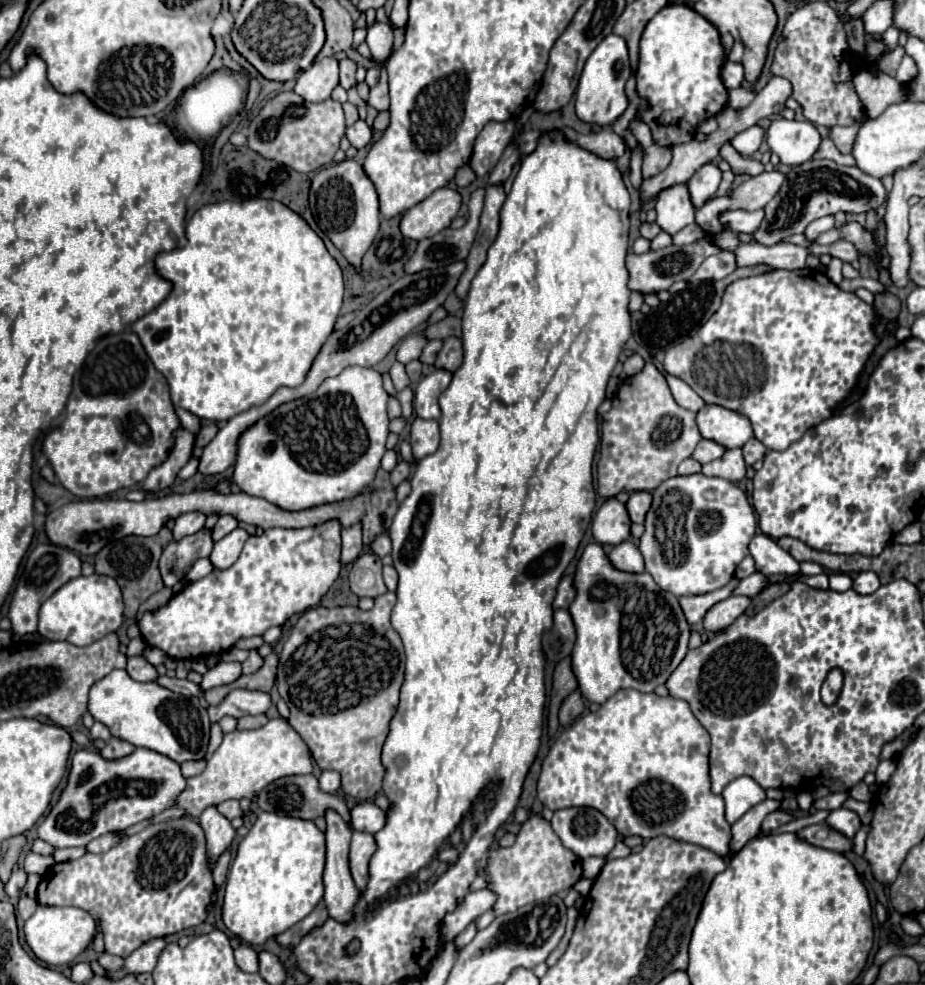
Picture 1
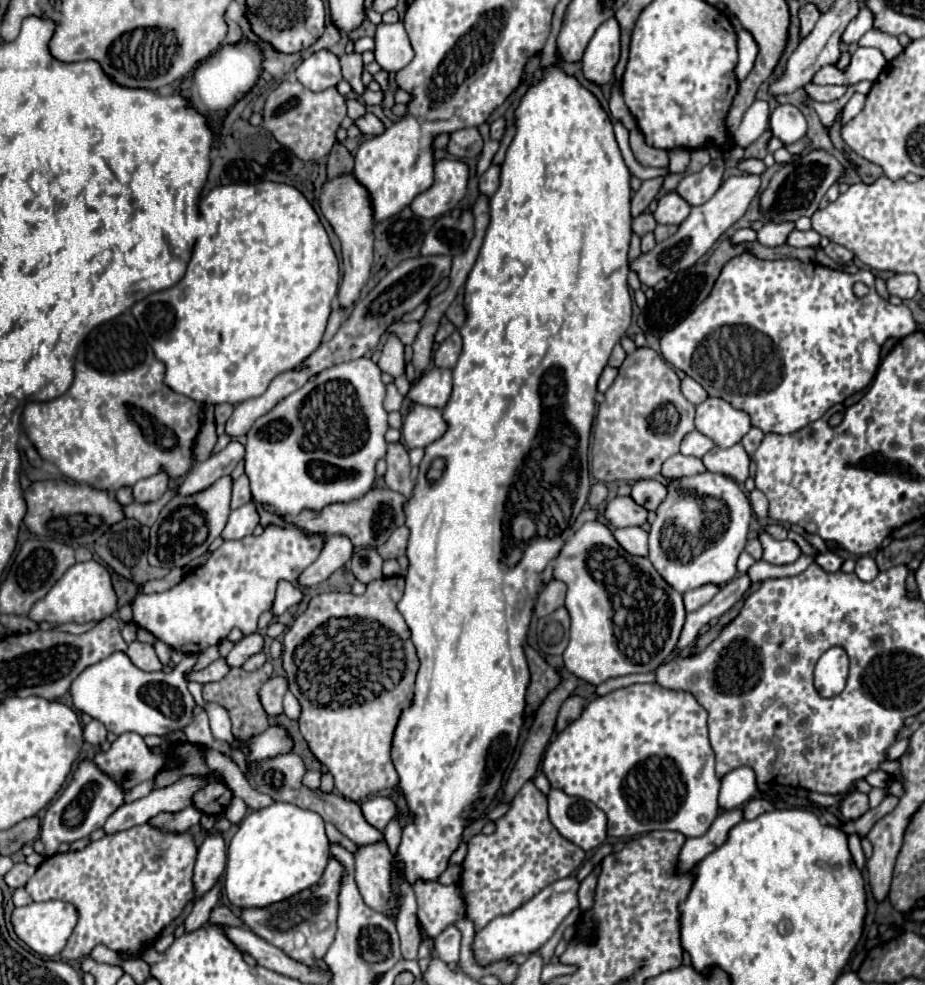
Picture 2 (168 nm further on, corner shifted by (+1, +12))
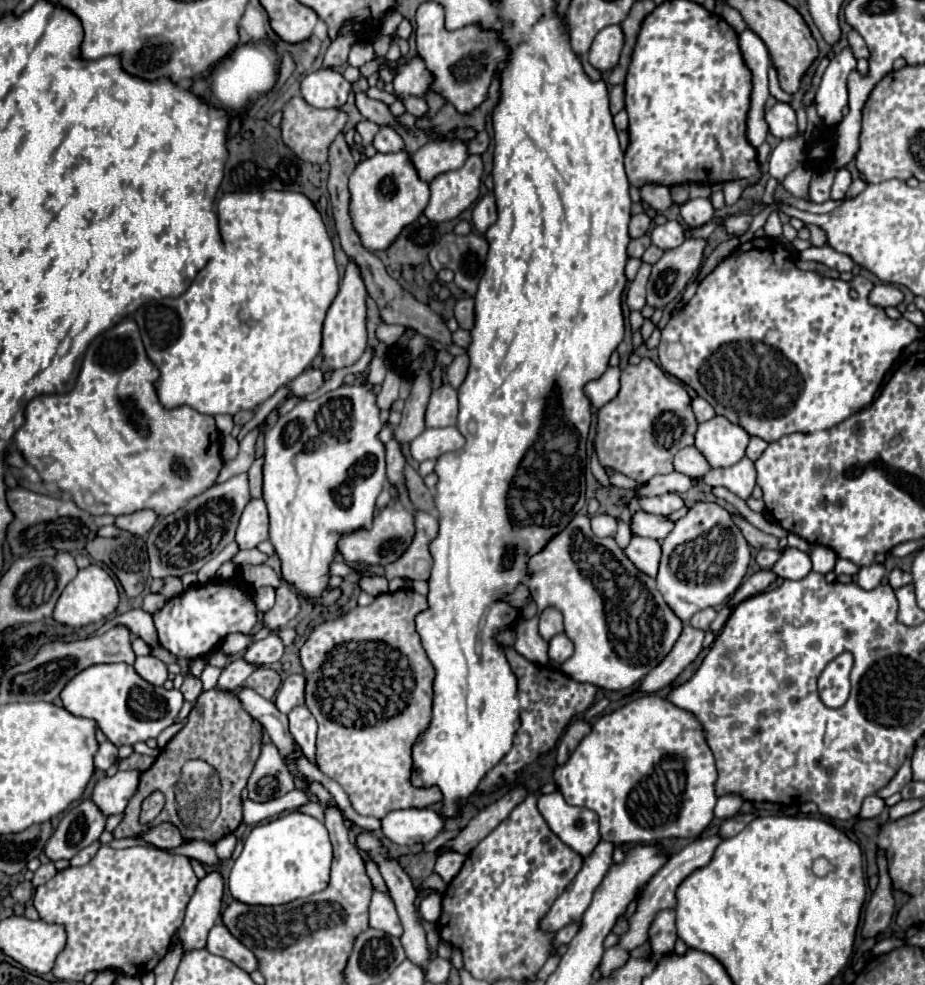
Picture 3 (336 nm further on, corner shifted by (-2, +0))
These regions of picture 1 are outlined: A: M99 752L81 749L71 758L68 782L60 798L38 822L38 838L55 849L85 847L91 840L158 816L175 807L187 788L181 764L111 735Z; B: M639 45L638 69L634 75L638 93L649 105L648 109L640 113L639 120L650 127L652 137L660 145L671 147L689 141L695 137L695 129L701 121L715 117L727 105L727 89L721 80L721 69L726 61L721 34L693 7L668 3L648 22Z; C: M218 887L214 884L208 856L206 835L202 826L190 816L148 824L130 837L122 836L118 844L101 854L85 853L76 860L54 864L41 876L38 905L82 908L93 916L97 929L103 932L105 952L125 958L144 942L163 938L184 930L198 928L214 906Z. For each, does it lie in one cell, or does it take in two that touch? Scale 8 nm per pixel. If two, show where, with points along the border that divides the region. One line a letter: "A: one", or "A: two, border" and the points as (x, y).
A: two, border (136, 747), (130, 753), (113, 759), (108, 759), (99, 753)
B: one
C: one

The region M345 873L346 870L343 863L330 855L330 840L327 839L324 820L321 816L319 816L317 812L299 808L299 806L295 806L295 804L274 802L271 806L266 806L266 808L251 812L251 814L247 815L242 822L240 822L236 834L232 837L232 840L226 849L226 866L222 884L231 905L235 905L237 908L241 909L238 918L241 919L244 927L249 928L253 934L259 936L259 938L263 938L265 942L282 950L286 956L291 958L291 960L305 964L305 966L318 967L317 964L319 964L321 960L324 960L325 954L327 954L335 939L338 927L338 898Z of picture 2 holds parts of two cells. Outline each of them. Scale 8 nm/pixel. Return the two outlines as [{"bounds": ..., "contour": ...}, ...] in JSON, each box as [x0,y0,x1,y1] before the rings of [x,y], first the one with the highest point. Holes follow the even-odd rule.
[{"bounds":[222,802,330,908],"contour":[[[274,802],[247,815],[238,827],[226,849],[226,866],[222,884],[231,905],[237,908],[263,908],[280,902],[303,889],[315,886],[328,864],[330,840],[326,836],[324,820],[311,810],[286,802]]]},{"bounds":[238,855,346,967],"contour":[[[330,855],[325,871],[319,882],[311,888],[303,889],[290,898],[268,904],[263,908],[242,908],[238,918],[244,927],[265,942],[282,950],[291,960],[318,967],[333,944],[339,911],[339,894],[346,870],[343,863]]]}]

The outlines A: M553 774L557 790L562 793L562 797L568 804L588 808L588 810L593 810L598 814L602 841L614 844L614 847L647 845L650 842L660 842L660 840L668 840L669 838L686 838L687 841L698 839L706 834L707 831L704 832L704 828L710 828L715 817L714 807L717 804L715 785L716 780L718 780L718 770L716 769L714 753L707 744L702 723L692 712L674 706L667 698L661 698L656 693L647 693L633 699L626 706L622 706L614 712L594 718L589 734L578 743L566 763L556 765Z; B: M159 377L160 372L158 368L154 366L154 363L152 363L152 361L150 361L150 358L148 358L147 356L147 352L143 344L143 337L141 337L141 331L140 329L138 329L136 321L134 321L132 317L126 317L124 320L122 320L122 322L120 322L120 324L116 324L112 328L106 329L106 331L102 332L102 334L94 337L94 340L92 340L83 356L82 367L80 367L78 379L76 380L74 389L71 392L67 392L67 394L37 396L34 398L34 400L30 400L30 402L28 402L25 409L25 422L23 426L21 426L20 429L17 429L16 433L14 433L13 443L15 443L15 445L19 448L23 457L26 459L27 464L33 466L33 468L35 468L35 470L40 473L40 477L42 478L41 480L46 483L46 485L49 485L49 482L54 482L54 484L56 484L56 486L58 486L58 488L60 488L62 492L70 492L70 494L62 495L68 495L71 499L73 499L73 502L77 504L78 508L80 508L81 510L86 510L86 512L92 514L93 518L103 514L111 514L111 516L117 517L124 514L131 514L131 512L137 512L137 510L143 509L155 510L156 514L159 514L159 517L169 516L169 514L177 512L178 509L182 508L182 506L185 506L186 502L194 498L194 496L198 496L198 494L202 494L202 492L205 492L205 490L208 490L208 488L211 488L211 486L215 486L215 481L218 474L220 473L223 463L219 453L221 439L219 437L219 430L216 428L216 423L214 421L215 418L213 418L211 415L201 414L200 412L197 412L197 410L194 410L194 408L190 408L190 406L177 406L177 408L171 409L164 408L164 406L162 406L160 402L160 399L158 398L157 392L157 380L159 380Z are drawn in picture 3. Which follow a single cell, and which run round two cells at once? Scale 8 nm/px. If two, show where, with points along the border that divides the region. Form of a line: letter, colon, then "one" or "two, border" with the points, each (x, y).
A: one
B: one

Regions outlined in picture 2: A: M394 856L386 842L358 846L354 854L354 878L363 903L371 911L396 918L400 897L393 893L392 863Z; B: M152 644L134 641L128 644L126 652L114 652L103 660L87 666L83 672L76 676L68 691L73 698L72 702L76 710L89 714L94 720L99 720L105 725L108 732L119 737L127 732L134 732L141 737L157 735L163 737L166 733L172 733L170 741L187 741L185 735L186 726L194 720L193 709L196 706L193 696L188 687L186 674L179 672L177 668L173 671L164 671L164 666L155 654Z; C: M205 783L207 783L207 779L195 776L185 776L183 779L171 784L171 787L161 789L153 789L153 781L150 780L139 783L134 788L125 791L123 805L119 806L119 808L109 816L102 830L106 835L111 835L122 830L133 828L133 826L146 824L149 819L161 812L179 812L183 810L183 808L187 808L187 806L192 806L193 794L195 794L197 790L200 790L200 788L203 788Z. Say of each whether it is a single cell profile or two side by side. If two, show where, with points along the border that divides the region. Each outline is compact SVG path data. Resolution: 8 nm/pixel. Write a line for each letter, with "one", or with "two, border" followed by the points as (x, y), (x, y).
A: one
B: two, border (126, 652), (126, 655), (139, 668), (145, 671), (163, 670)
C: two, border (154, 789), (139, 799), (124, 803)

